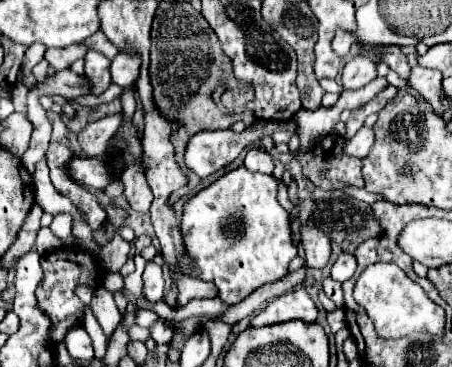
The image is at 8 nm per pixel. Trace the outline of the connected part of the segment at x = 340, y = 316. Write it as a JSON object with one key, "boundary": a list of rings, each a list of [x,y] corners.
{"boundary":[[[343,307],[336,308],[334,311],[328,312],[326,320],[334,334],[347,326],[345,310]]]}

